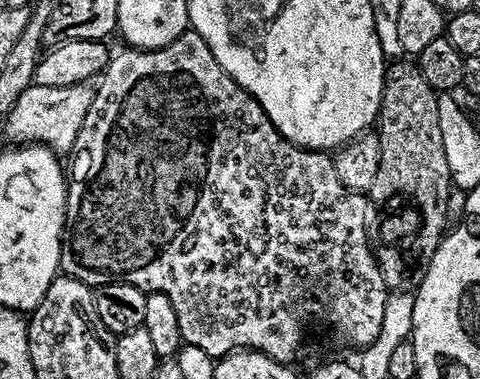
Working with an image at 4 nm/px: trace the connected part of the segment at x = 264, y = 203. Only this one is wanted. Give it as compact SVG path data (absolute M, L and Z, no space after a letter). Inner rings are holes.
M186 31L179 39L175 39L171 43L167 43L167 47L162 49L135 49L132 47L122 48L122 53L114 52L109 58L108 65L105 66L100 74L99 80L95 85L93 94L93 102L87 111L87 115L83 119L83 127L79 127L77 137L73 140L71 156L73 156L73 166L68 166L67 173L72 180L67 185L67 200L65 202L65 219L67 222L67 236L63 241L63 269L66 274L75 279L79 279L84 285L90 287L100 287L102 285L114 286L118 285L134 285L136 289L141 289L147 295L150 293L165 293L167 299L171 299L171 307L175 307L175 315L179 315L179 337L182 342L185 341L189 345L194 345L201 353L206 353L212 359L220 359L243 349L252 349L260 351L268 355L271 359L282 363L293 363L297 357L297 352L301 349L301 344L308 337L334 337L337 341L346 341L349 345L359 345L358 347L366 347L374 344L375 339L379 336L379 331L383 327L384 308L387 307L387 301L391 296L390 290L387 288L381 268L377 266L377 259L373 255L373 251L369 246L369 239L366 233L367 214L370 212L371 205L367 200L366 194L361 191L348 189L347 186L339 179L339 175L333 166L333 157L328 152L320 149L303 149L299 145L291 144L282 133L280 133L271 123L271 119L263 111L263 107L258 103L251 94L243 87L239 87L239 83L235 83L235 79L231 79L231 75L227 75L227 71L223 71L223 67L219 67L219 63L215 59L215 55L211 55L211 47L207 47L207 43L192 31Z

